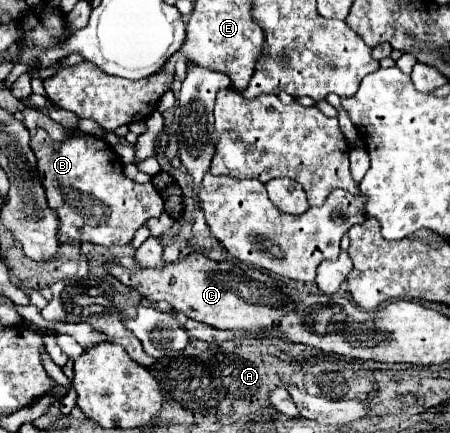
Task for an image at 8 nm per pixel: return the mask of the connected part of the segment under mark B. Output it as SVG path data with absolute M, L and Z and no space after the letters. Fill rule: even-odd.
M35 129L31 135L31 149L37 157L37 171L39 181L43 183L47 203L53 211L59 215L59 231L67 233L69 239L75 241L89 241L95 245L125 245L133 239L135 231L151 217L159 217L163 213L163 199L155 191L153 183L137 185L131 179L123 175L123 163L119 155L113 151L113 147L95 137L95 135L83 135L83 133L71 133L65 141L53 141L47 131Z

